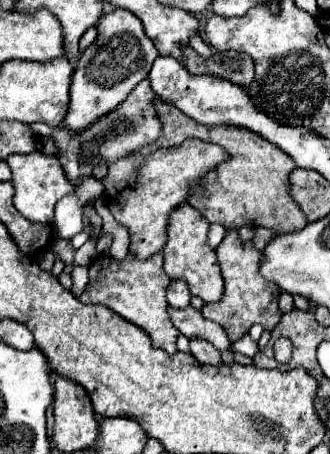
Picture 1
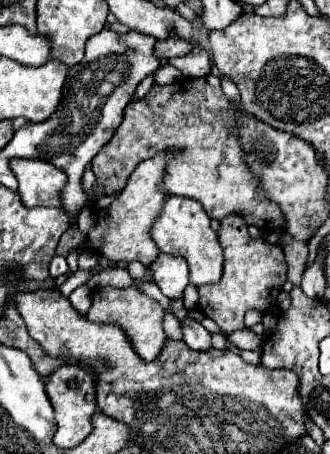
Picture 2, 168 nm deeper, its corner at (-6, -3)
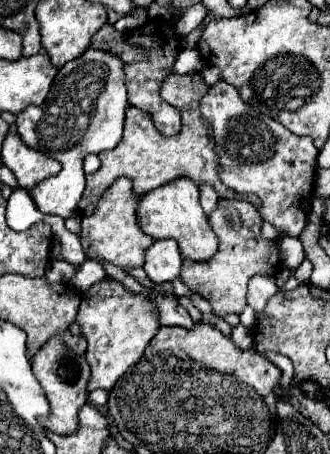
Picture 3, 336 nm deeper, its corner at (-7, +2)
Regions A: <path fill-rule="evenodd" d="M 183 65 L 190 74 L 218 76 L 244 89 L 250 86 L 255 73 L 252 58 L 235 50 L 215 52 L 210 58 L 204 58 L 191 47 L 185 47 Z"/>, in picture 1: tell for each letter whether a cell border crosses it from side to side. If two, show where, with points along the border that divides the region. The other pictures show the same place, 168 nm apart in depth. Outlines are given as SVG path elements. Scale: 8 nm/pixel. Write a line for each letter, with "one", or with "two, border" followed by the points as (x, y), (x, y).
A: one

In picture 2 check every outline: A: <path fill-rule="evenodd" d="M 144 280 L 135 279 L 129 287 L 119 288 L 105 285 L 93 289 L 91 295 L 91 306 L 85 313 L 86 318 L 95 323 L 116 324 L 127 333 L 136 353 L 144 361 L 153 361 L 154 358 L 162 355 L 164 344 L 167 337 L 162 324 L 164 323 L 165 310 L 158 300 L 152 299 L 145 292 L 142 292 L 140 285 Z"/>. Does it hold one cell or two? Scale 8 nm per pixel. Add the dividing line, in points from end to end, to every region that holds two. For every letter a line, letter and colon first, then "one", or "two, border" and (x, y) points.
A: one

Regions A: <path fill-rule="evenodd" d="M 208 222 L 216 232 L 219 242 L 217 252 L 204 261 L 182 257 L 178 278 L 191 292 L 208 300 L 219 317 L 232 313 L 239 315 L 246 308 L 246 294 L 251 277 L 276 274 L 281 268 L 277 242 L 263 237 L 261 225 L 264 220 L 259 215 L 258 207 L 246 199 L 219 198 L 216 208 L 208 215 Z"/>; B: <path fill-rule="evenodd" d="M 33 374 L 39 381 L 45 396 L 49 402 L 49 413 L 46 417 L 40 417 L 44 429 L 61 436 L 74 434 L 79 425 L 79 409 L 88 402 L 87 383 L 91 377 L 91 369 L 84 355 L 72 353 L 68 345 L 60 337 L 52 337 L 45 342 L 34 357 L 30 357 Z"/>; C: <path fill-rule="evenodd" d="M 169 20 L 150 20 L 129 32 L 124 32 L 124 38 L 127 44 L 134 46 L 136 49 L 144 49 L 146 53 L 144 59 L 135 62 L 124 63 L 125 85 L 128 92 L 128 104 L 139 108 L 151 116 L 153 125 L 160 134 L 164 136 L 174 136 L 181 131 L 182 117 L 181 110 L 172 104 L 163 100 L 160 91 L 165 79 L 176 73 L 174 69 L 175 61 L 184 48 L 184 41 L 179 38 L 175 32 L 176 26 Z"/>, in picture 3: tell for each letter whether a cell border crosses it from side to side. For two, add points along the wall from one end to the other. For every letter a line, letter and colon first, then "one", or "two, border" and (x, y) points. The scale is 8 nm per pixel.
A: one
B: one
C: one

